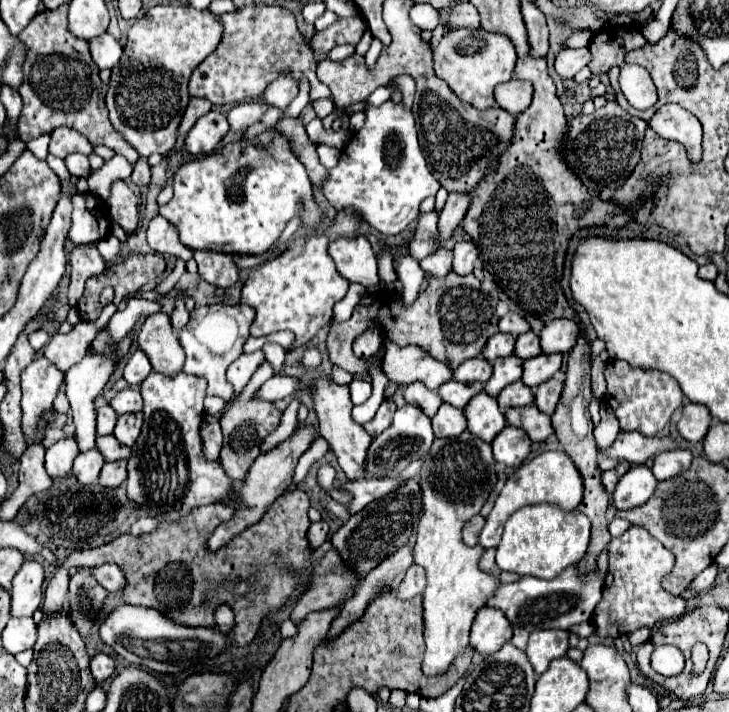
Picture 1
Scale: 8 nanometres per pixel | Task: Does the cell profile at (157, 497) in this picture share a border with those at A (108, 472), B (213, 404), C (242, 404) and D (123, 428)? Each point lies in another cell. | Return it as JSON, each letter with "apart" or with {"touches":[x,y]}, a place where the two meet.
{"A":{"touches":[126,470]},"B":{"touches":[204,405]},"C":{"touches":[224,470]},"D":{"touches":[140,430]}}

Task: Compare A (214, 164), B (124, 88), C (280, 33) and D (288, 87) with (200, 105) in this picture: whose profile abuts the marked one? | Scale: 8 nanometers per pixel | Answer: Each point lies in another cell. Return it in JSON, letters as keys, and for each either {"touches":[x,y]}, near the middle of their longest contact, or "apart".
{"A":"apart","B":{"touches":[183,116]},"C":{"touches":[204,98]},"D":"apart"}

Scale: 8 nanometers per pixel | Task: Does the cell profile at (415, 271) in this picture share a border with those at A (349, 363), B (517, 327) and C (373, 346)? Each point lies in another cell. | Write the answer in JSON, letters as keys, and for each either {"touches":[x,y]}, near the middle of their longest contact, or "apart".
{"A":{"touches":[410,303]},"B":"apart","C":"apart"}

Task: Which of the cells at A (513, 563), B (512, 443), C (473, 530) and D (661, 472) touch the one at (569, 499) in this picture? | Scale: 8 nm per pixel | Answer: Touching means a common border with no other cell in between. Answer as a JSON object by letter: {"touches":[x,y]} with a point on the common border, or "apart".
{"A":{"touches":[528,505]},"B":{"touches":[522,463]},"C":{"touches":[481,530]},"D":"apart"}

